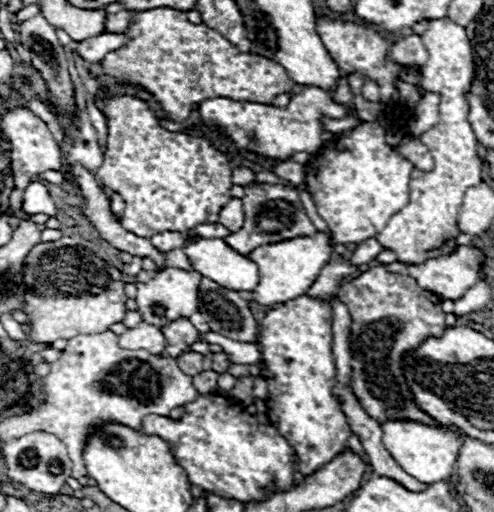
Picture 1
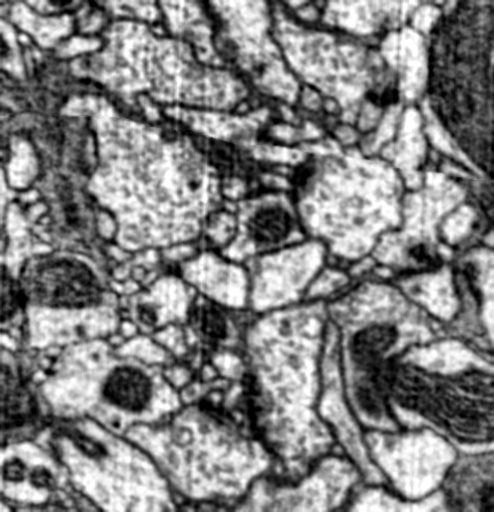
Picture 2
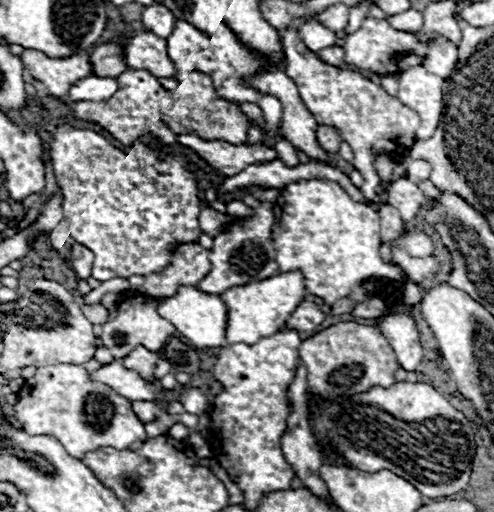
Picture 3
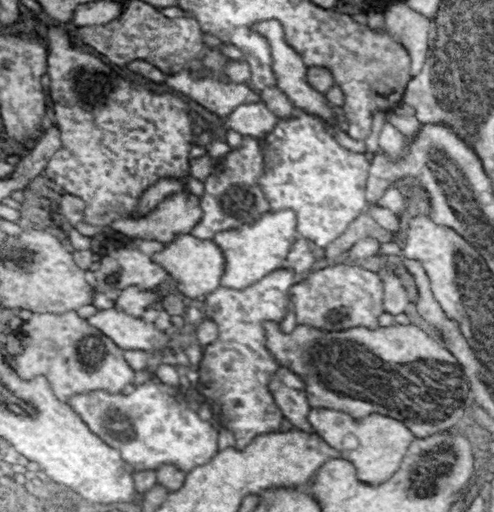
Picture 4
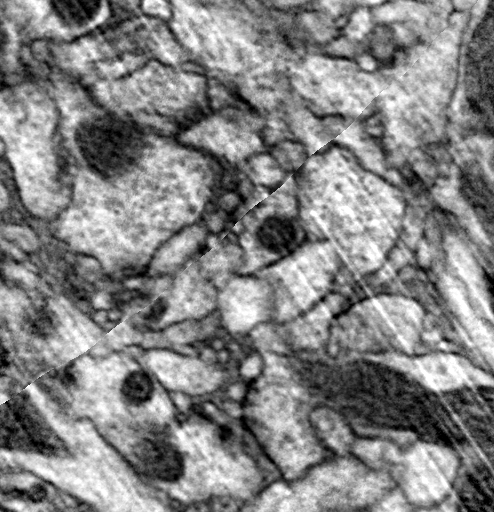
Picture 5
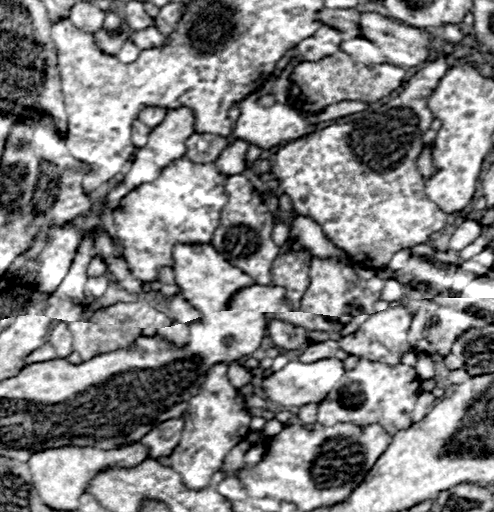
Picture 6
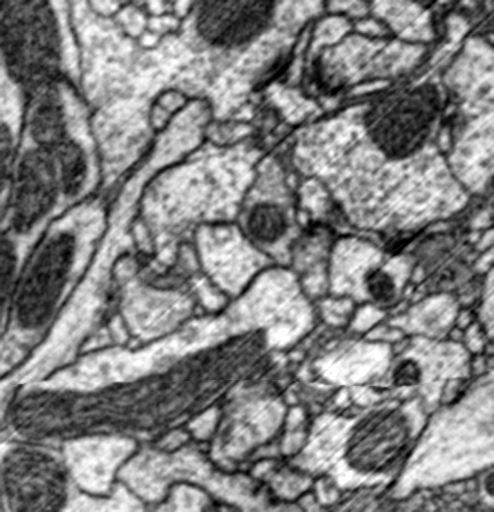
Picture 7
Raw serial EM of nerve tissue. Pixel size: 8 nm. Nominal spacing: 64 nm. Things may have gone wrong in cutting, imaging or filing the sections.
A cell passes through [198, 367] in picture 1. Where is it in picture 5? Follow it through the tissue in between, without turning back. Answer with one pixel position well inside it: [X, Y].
[183, 403]

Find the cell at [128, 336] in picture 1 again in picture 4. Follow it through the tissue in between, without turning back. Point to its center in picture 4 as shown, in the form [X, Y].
[131, 334]

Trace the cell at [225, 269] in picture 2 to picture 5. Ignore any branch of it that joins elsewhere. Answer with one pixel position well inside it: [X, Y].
[245, 301]

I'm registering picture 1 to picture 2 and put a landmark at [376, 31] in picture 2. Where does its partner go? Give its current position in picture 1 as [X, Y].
[416, 18]

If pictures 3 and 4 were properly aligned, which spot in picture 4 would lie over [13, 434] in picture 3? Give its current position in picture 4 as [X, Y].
[3, 382]

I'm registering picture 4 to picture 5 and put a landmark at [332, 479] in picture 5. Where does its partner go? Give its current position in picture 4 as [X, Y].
[285, 447]

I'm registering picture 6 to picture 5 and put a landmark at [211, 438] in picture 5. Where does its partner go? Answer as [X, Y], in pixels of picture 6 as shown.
[280, 447]

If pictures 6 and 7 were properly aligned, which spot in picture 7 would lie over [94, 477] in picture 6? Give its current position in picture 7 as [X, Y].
[131, 466]

